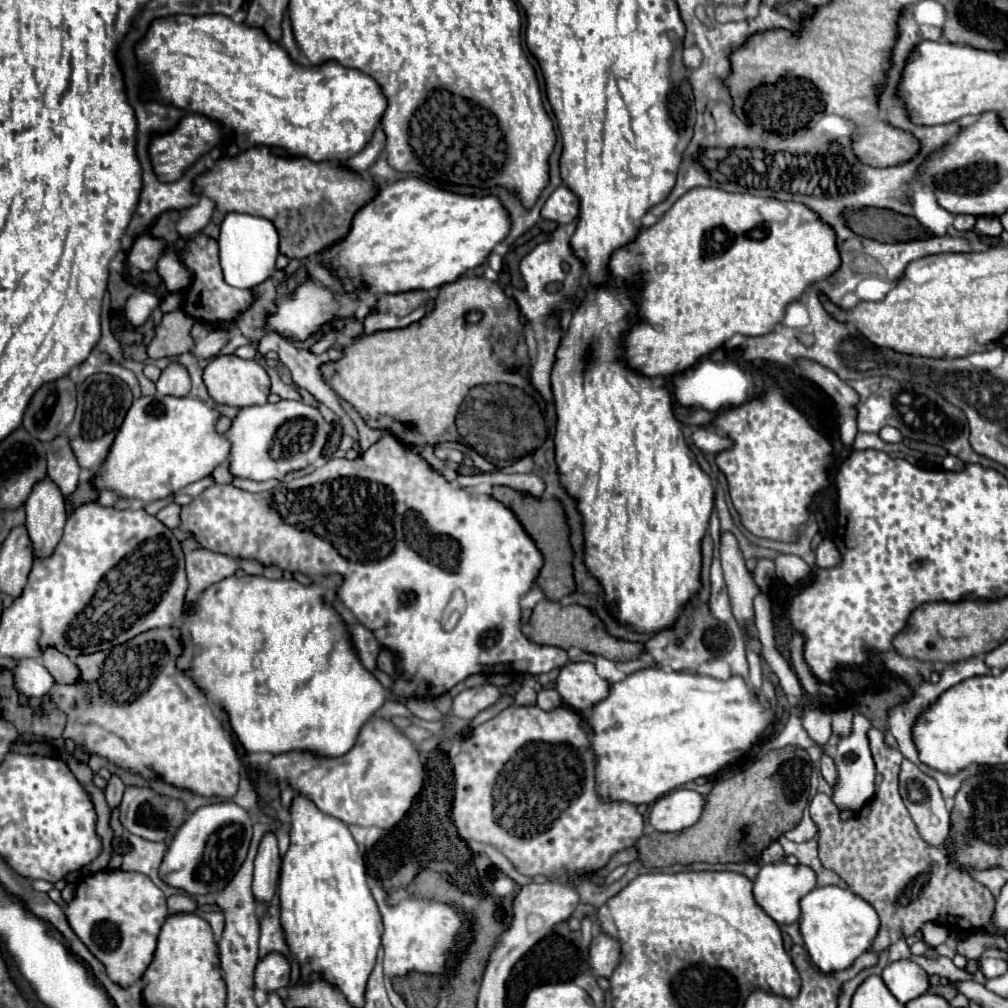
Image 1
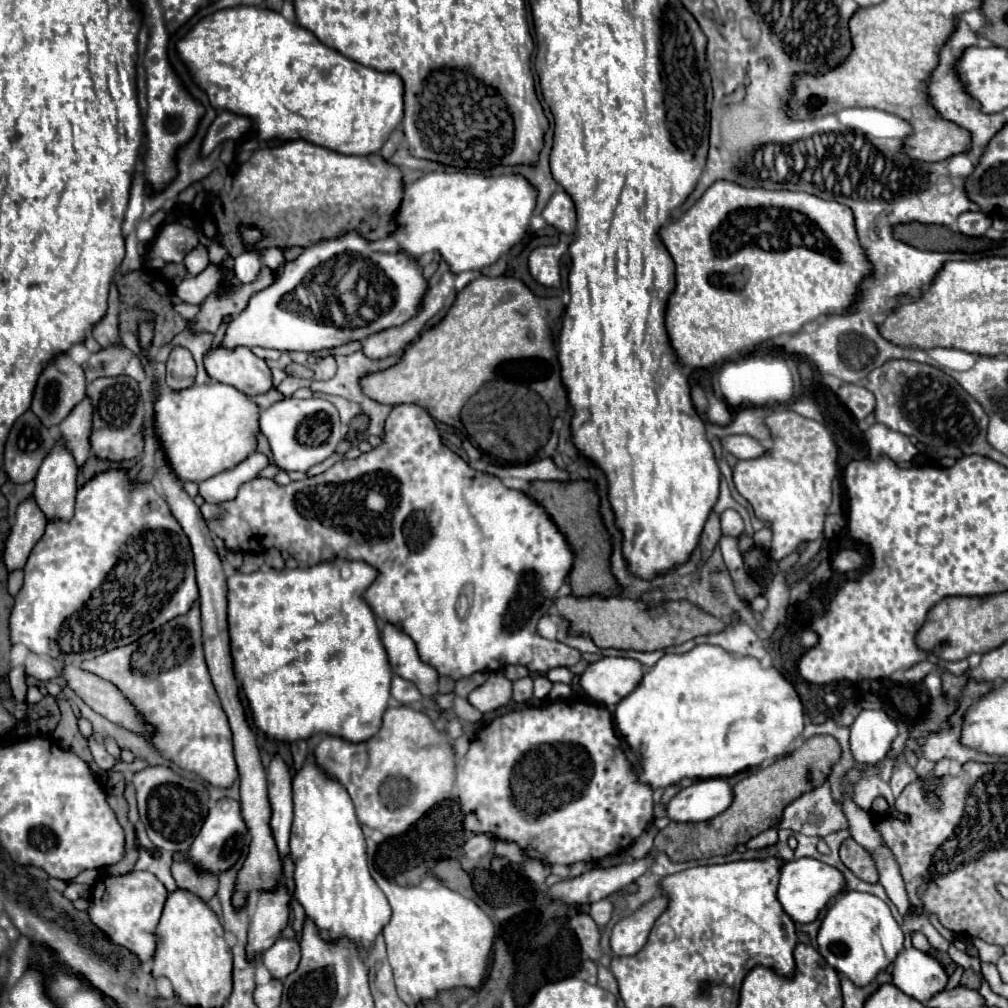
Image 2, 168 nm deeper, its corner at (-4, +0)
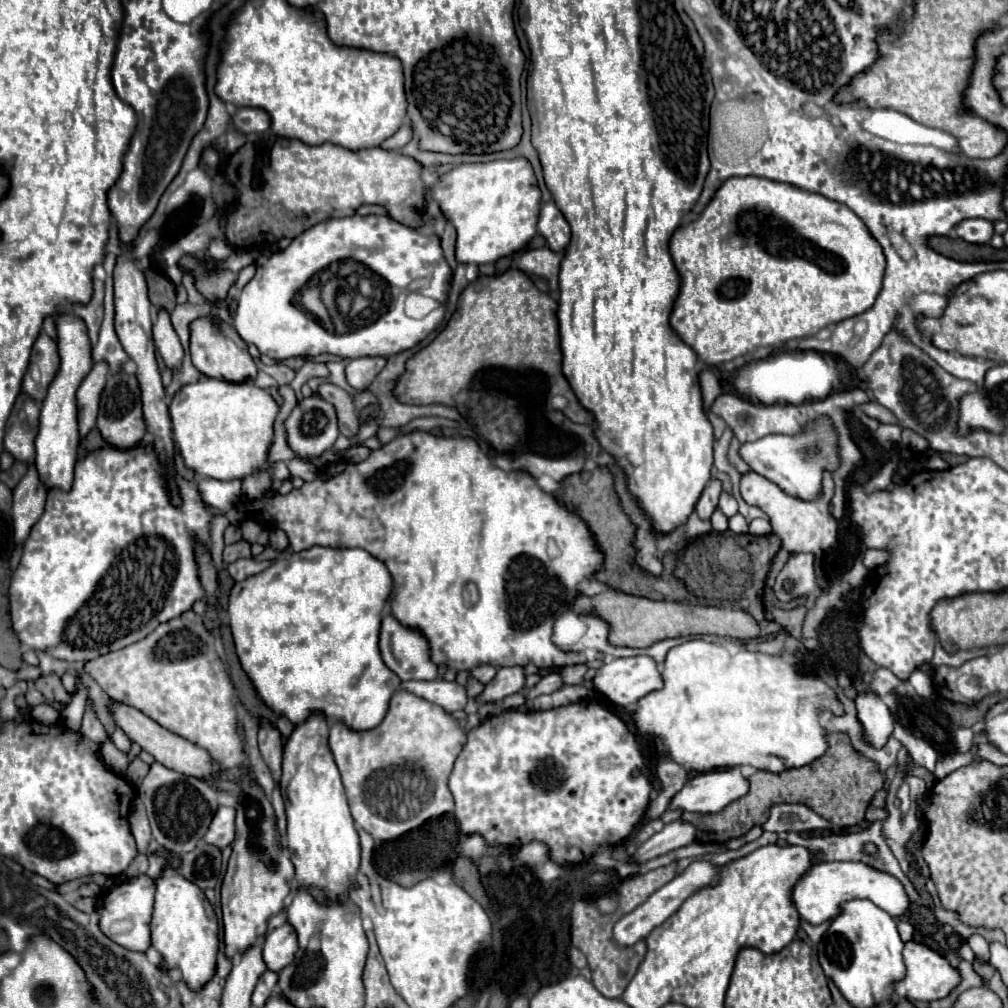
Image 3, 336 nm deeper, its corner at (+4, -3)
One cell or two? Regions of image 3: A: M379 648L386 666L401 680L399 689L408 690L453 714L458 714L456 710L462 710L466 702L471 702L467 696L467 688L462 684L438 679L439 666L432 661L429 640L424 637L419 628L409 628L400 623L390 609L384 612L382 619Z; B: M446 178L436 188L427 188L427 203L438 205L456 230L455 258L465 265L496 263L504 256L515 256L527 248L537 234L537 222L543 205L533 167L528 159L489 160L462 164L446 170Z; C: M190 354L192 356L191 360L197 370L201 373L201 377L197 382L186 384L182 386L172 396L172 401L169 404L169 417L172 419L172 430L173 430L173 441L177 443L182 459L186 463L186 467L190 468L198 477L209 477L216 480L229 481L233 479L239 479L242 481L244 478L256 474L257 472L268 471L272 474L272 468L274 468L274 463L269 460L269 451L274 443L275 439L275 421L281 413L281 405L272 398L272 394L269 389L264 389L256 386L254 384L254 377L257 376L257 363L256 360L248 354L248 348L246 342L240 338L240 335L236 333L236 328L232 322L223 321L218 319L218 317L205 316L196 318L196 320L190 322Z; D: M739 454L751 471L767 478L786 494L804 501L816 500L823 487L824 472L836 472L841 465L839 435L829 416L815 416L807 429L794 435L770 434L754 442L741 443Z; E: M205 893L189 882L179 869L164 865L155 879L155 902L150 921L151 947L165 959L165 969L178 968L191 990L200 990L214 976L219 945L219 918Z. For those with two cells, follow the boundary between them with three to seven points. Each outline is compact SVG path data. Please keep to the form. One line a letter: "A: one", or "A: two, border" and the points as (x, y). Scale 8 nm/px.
A: two, border (437, 679), (409, 679), (401, 681)
B: one
C: two, border (202, 376), (216, 377), (227, 381), (243, 381), (249, 378), (251, 380)
D: one
E: one

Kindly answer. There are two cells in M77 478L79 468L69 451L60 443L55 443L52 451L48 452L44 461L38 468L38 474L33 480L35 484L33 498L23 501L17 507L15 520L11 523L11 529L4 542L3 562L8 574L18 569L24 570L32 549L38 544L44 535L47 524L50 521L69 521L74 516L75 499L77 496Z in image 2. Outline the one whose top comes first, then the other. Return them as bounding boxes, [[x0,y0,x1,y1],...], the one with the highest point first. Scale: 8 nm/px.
[[33,443,79,522],[3,498,48,574]]

